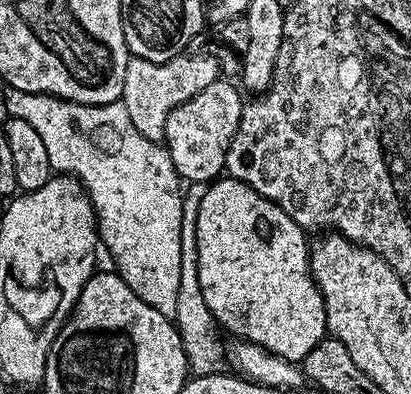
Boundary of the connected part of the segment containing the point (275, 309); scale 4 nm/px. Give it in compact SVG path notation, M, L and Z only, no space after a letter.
M230 178L216 179L207 184L205 198L201 198L201 206L197 210L195 237L197 238L197 274L201 282L201 294L205 294L205 306L209 306L209 310L215 315L215 323L220 329L228 328L232 332L230 334L232 337L248 340L281 358L296 362L302 362L305 354L309 354L309 350L313 350L313 346L317 346L317 342L321 342L328 335L323 295L320 294L315 279L311 276L309 240L308 244L306 240L308 237L305 235L304 229L299 228L297 222L293 222L293 218L289 218L289 214L285 214L285 210L281 210L281 206L269 202L269 198L265 198L261 194L257 194L257 190L245 186L245 182Z

